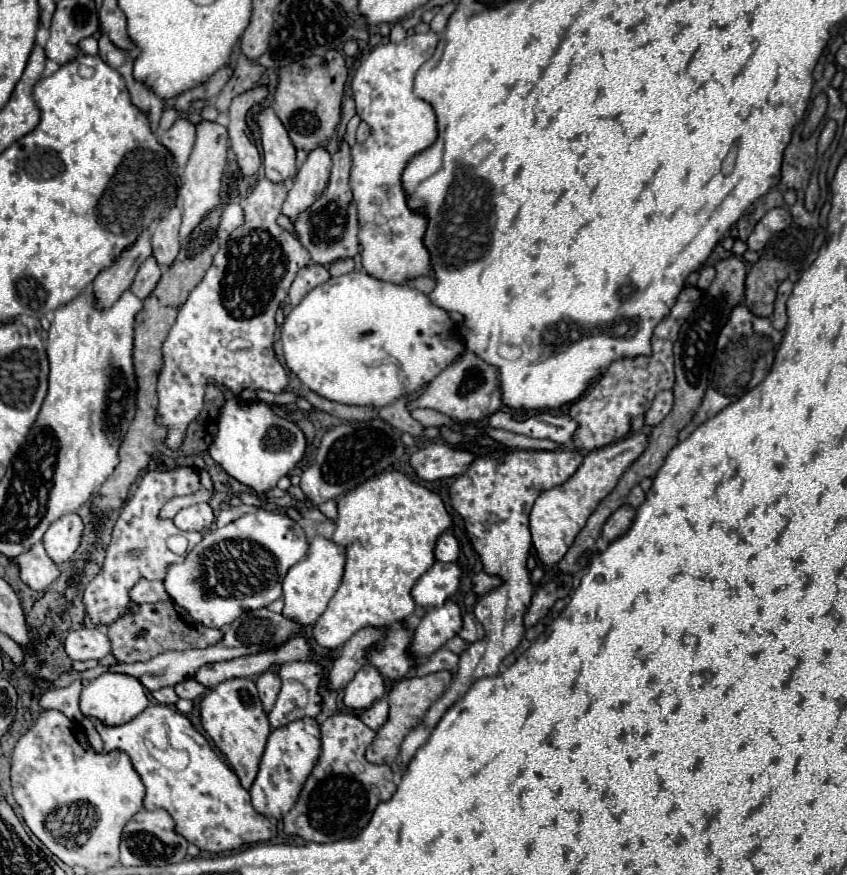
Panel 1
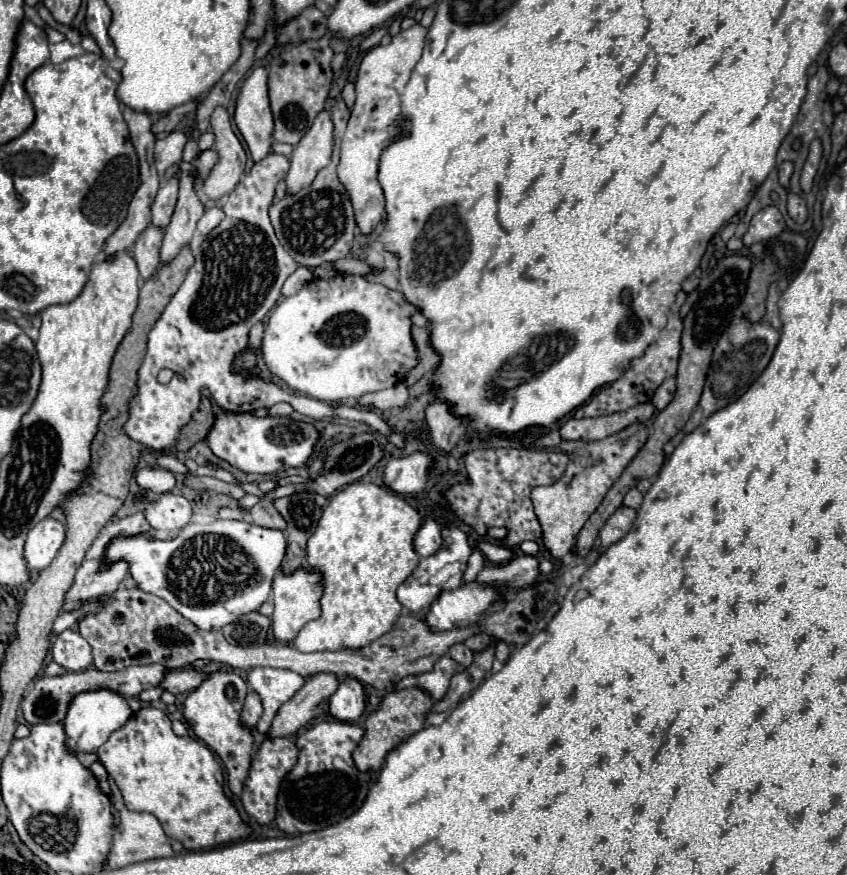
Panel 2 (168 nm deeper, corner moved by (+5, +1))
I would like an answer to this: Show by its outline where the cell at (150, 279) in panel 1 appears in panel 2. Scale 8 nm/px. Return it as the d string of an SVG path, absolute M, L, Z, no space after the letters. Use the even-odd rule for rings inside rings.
M150 226L148 230L144 230L144 234L140 234L140 238L136 240L134 248L132 248L132 256L138 264L140 276L144 280L148 280L154 270L160 266L160 244L162 244L162 230L156 226Z

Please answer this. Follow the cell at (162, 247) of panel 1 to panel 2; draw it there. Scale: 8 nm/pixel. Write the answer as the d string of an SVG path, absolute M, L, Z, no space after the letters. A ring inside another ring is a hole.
M170 178L166 186L162 186L152 204L152 224L164 230L170 224L178 200L178 178Z

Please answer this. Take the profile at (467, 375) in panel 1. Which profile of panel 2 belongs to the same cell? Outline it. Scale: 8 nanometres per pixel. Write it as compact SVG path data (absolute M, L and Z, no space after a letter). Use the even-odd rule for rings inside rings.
M436 400L426 406L426 424L430 428L432 442L444 452L450 452L456 442L470 430L470 420L456 416L450 410L450 404L444 400Z

